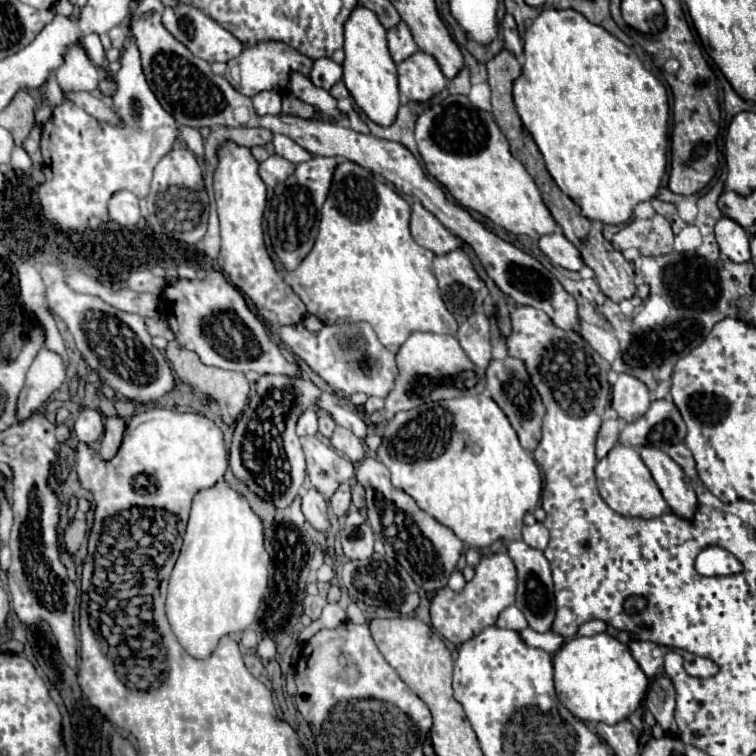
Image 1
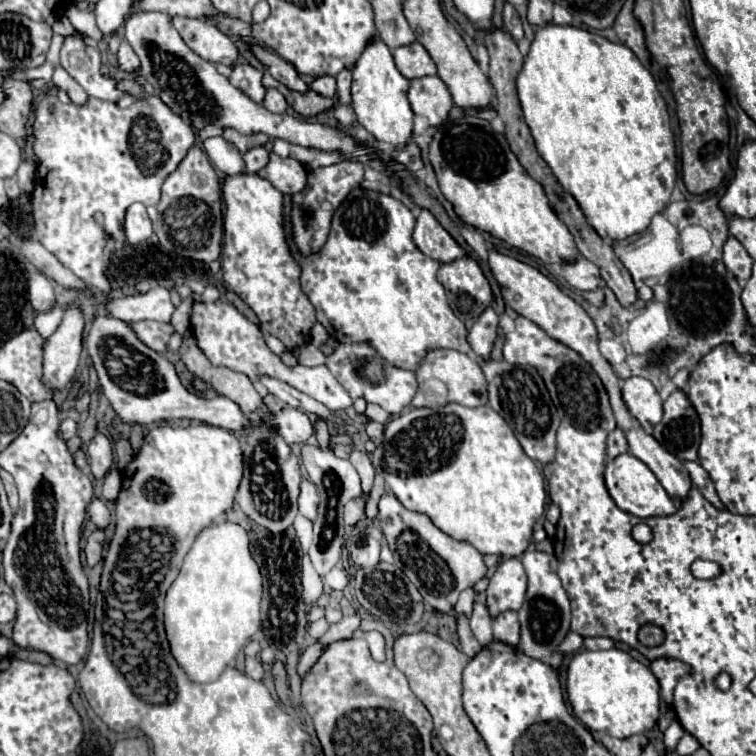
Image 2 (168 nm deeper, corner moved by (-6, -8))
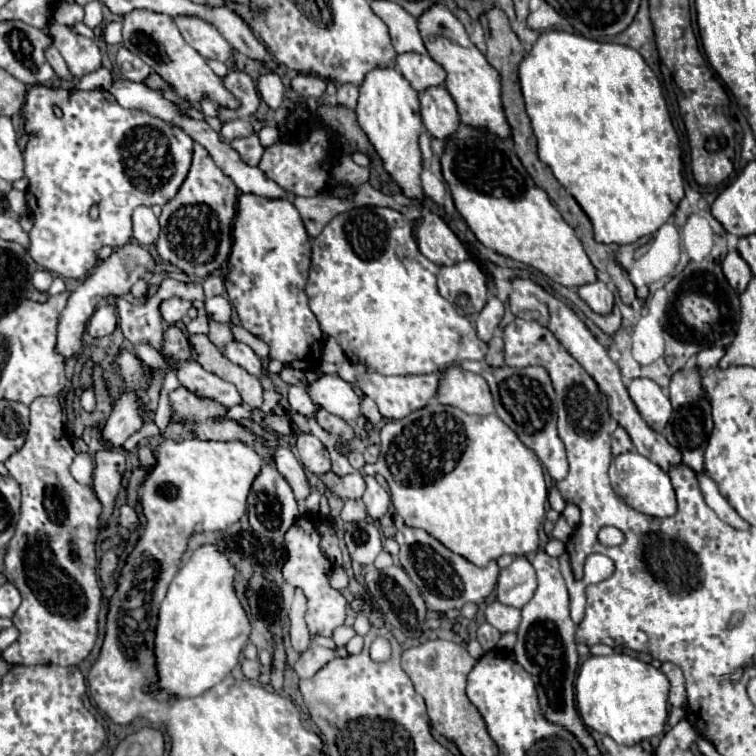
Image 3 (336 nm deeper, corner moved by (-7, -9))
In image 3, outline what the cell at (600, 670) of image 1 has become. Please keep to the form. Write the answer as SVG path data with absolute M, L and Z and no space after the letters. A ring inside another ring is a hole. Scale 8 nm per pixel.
M628 655L590 657L580 665L576 679L576 703L584 725L612 737L618 745L636 745L664 731L668 691L668 677L660 669Z

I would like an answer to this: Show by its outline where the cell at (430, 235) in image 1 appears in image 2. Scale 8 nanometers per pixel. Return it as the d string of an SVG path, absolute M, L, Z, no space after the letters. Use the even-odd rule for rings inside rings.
M421 210L415 224L413 240L425 256L437 262L453 262L465 256L461 246L443 230L443 226L435 220L429 210Z

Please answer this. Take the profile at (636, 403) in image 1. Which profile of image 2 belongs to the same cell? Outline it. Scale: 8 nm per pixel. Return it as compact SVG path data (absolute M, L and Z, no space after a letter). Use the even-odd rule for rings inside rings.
M633 376L625 380L621 392L631 416L639 420L645 432L651 432L653 426L661 422L661 416L663 416L661 398L655 386L645 378Z

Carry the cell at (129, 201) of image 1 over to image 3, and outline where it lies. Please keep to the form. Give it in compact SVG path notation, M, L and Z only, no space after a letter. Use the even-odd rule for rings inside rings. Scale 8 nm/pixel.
M136 207L132 215L134 223L134 241L140 245L152 245L160 235L158 217L152 213L150 207Z

